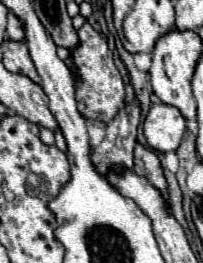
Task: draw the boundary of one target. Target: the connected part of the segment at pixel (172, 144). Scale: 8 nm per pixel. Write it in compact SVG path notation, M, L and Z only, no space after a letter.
M155 104L145 116L143 134L155 152L173 152L179 148L185 134L185 118L173 106Z

